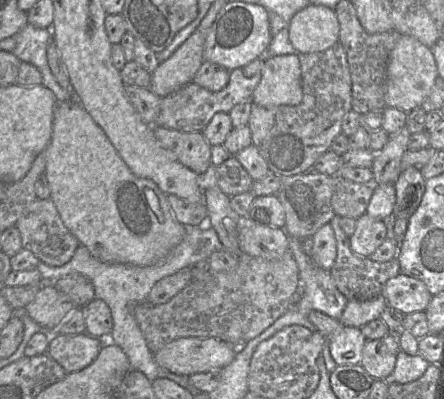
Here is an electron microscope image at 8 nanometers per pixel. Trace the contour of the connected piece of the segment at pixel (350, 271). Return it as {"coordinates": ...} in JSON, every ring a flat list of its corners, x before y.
{"coordinates":[[334,215,329,222,335,235,337,255,335,262,330,269,331,277,338,290,346,297,348,301,365,301,381,295,386,282,400,273,400,265,397,257,387,262,375,262,368,257,355,254,350,247,350,240,340,227,342,217]]}

